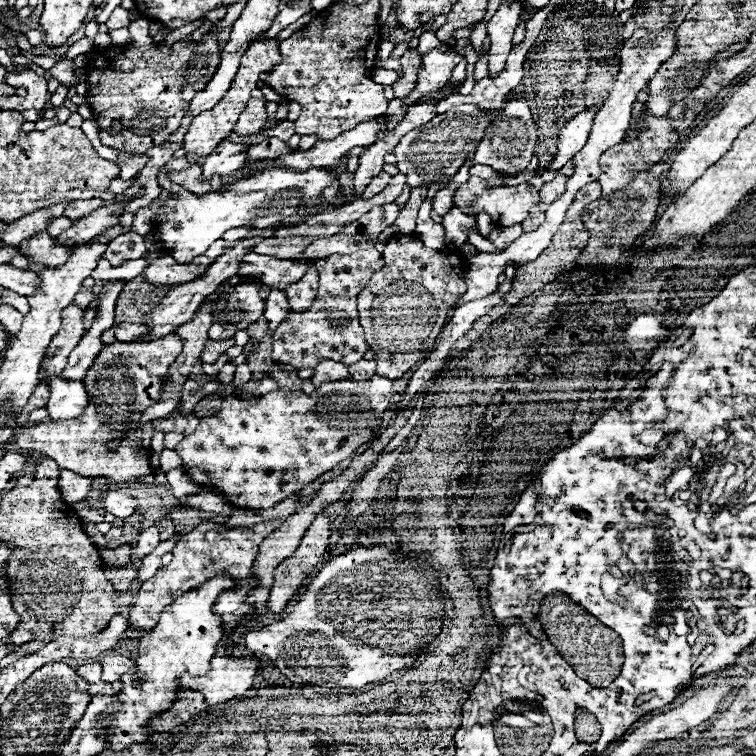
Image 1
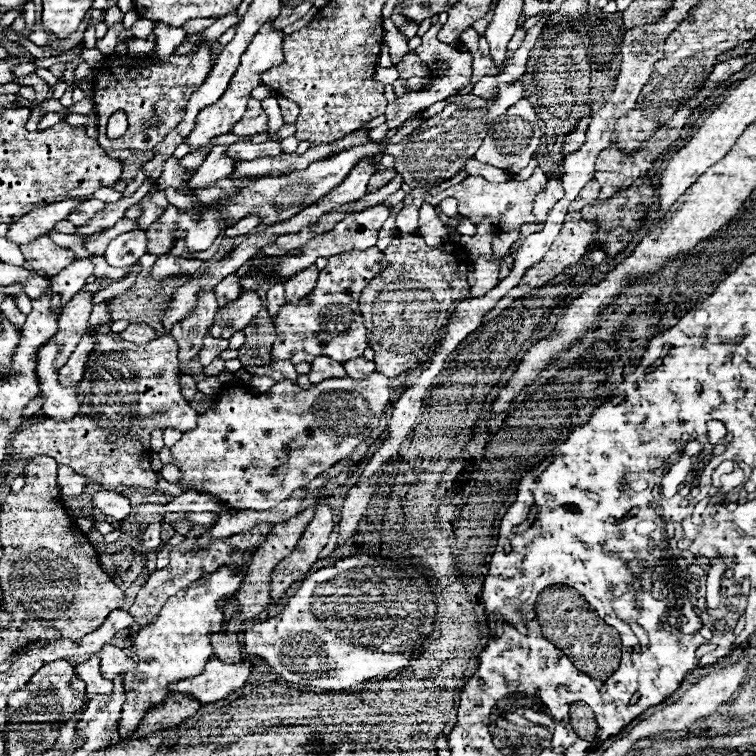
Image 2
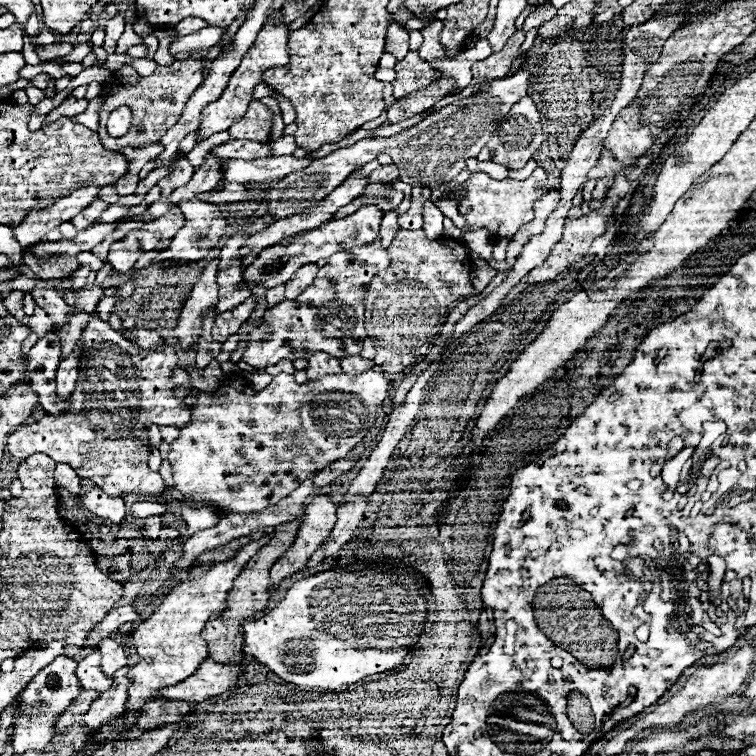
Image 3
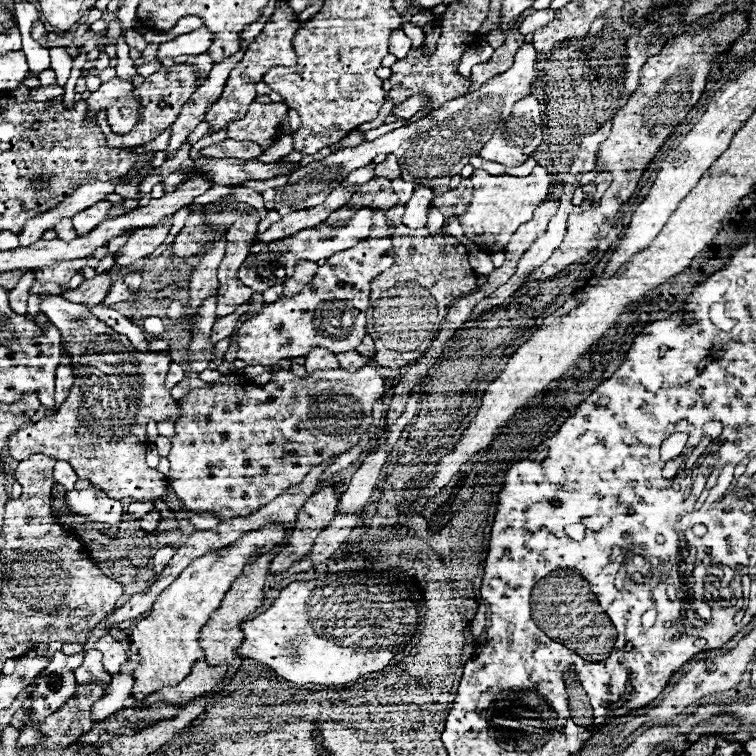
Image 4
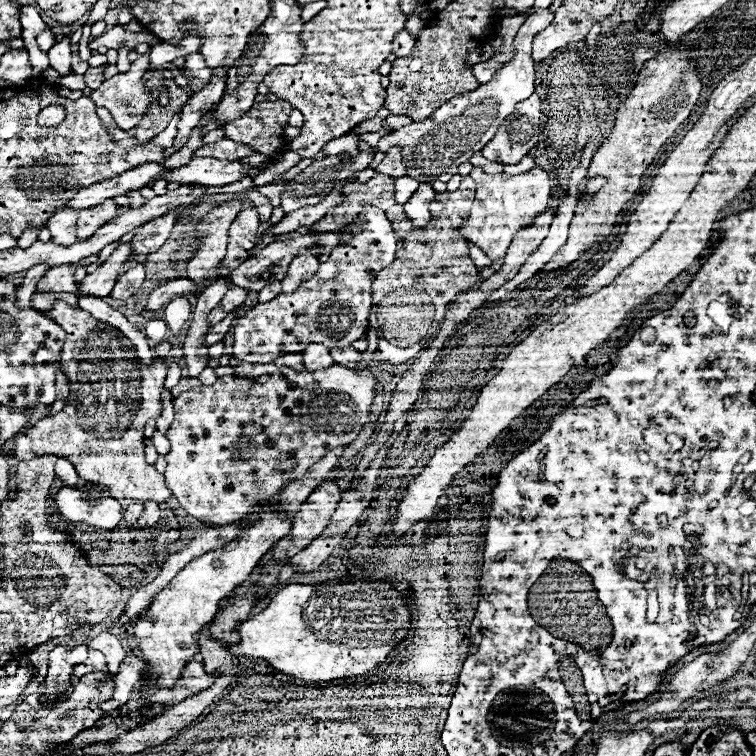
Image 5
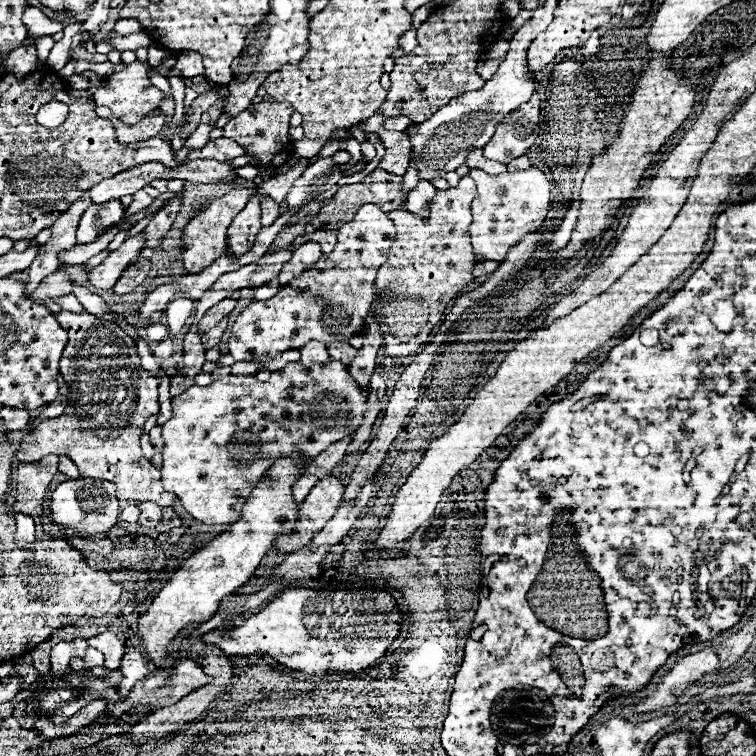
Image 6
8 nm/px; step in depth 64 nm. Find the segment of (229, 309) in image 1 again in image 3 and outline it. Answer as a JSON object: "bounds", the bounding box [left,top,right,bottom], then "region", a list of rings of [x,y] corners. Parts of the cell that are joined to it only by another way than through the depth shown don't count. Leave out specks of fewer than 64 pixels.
{"bounds":[212,296,256,342],"region":[[[250,296],[246,298],[242,304],[238,304],[236,308],[228,310],[228,312],[222,312],[222,314],[216,314],[214,316],[214,328],[212,328],[212,336],[218,340],[218,342],[226,342],[228,336],[236,334],[240,330],[240,326],[252,316],[256,308],[256,298]]]}

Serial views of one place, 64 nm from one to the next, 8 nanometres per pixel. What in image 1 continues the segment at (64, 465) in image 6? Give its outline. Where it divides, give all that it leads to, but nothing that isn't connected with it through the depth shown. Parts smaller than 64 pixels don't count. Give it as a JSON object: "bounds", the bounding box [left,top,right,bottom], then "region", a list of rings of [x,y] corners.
{"bounds":[58,470,92,504],"region":[[[62,470],[58,486],[60,486],[62,498],[68,504],[74,504],[74,502],[88,498],[88,494],[92,490],[92,480],[86,478],[86,476],[80,476],[76,472],[70,472],[70,470]]]}

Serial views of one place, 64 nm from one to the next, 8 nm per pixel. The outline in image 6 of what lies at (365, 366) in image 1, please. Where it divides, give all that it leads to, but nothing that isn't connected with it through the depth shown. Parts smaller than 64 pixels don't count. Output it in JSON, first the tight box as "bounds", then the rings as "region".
{"bounds":[328,344,358,366],"region":[[[342,344],[342,346],[328,346],[328,352],[330,352],[332,360],[340,360],[342,364],[350,366],[358,350],[352,348],[352,346],[348,346],[348,344]]]}

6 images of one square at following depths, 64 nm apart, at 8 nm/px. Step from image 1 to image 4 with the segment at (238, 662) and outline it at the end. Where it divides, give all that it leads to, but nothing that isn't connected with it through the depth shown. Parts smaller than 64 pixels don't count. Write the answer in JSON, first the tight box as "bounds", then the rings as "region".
{"bounds":[144,662,228,706],"region":[[[196,662],[192,672],[176,686],[164,686],[156,694],[144,700],[144,706],[150,702],[170,702],[170,704],[186,704],[194,698],[206,696],[216,690],[216,686],[226,678],[228,666],[210,666],[208,662]]]}

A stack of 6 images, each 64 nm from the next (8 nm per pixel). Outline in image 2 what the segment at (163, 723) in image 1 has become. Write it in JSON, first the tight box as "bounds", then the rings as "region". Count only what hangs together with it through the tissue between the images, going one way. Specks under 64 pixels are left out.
{"bounds":[136,694,202,738],"region":[[[174,694],[170,696],[162,706],[156,706],[154,710],[146,712],[142,724],[138,726],[136,734],[140,738],[156,732],[156,730],[170,730],[182,724],[186,718],[194,716],[202,704],[194,696],[184,696],[184,694]]]}

